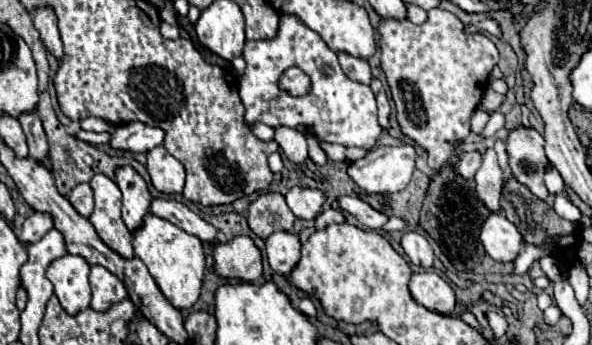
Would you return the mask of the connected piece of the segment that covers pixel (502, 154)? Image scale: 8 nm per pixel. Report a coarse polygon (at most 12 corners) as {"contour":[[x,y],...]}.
{"contour":[[495,141],[495,153],[503,173],[509,177],[507,151],[503,141]]}

